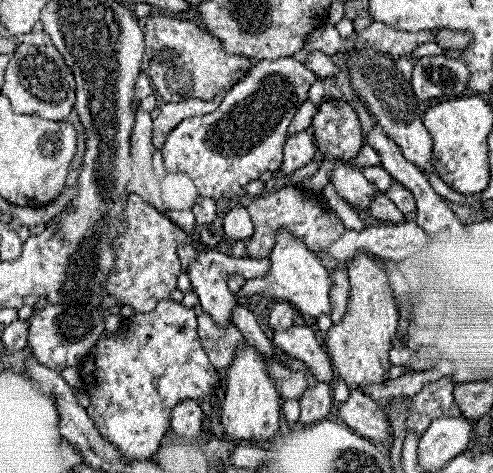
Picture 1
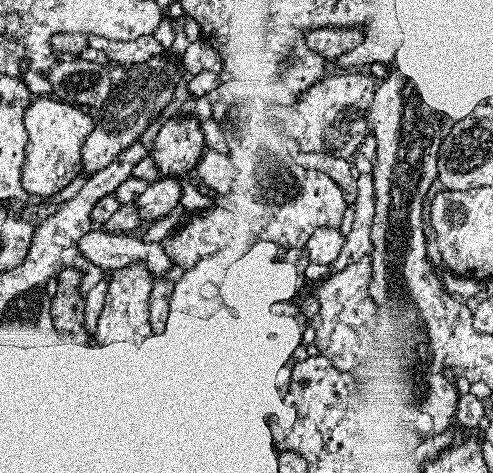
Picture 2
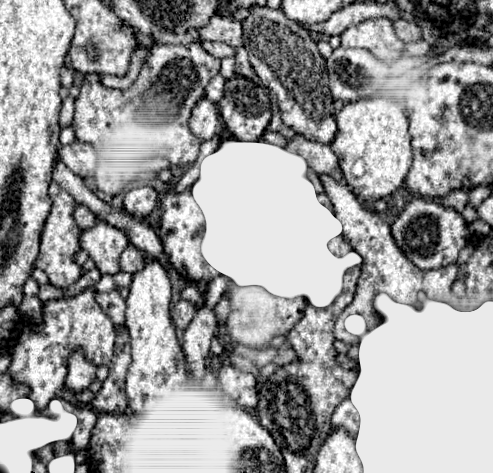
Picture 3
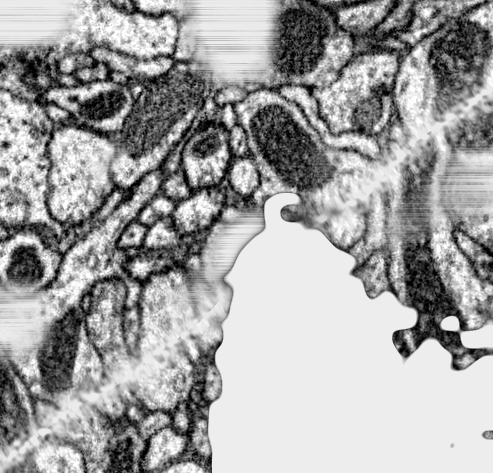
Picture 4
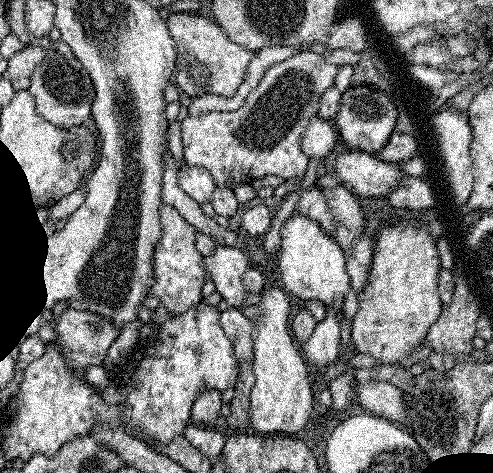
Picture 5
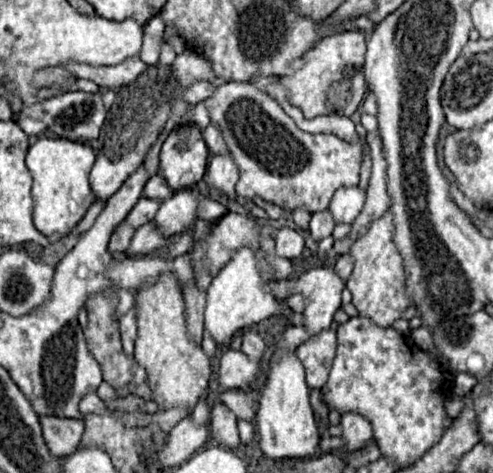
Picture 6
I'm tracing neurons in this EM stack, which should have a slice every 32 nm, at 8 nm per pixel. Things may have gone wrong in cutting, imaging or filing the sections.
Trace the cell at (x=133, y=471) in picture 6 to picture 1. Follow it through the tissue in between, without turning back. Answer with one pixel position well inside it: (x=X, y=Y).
(x=435, y=401)

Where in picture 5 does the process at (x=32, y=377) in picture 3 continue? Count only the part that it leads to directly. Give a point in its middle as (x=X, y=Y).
(x=164, y=379)

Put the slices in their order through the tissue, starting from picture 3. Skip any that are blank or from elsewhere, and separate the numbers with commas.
3, 5, 4, 6, 2, 1

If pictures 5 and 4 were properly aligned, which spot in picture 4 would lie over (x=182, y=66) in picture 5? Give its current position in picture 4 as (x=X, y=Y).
(x=384, y=104)

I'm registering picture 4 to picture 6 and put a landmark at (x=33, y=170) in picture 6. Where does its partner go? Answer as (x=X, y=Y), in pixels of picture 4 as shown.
(x=53, y=154)

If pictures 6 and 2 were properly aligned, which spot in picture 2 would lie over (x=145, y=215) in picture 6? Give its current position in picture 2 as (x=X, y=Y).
(x=131, y=194)

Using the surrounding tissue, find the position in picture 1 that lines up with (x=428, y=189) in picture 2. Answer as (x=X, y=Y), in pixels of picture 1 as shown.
(x=80, y=122)

